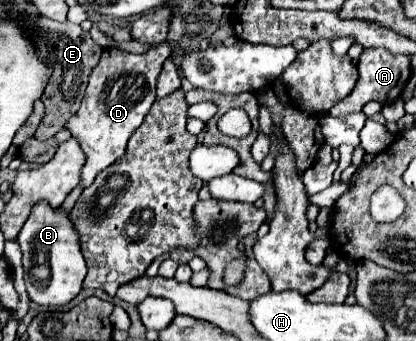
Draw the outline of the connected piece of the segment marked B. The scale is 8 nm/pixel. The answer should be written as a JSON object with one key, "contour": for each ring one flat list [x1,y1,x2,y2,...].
{"contour":[[45,200,37,202,27,222,23,224,17,242,23,250,27,294,35,304,63,306,81,292,87,266,81,254,81,238,77,236,77,228,73,228,73,222,69,220,69,212,65,212,63,208,53,208,45,204]]}

